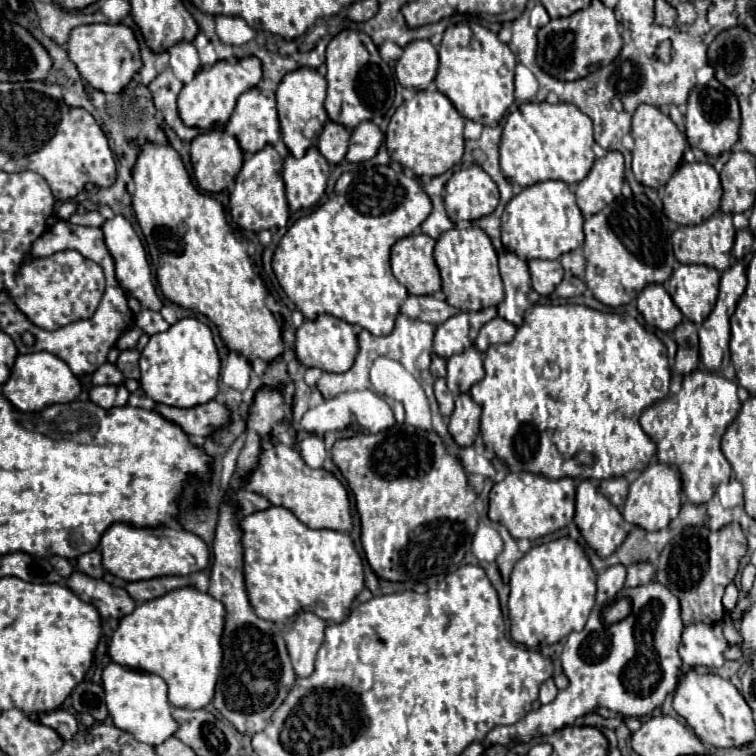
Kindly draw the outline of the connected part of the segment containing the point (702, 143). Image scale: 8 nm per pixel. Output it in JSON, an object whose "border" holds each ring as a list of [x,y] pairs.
{"border":[[[711,79],[707,85],[697,85],[687,101],[687,139],[693,147],[699,147],[711,157],[731,151],[733,143],[739,139],[739,105],[731,91],[727,91],[717,79]]]}

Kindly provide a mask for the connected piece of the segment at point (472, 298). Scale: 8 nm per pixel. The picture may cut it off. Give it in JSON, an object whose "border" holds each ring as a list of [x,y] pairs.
{"border":[[[479,227],[467,229],[449,229],[445,231],[435,245],[435,263],[443,277],[443,291],[447,303],[457,307],[459,311],[475,311],[491,305],[499,305],[503,301],[503,283],[497,267],[497,253],[489,235]]]}

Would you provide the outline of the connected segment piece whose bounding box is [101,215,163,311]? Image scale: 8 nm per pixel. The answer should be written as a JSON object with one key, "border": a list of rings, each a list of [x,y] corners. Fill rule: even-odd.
{"border":[[[115,215],[115,217],[109,219],[101,229],[103,229],[103,233],[105,233],[107,249],[109,249],[111,255],[113,255],[115,273],[117,273],[117,279],[119,279],[121,287],[125,287],[125,289],[141,303],[141,307],[151,309],[151,311],[161,311],[163,303],[161,303],[161,299],[157,297],[157,291],[155,291],[155,285],[153,285],[153,277],[151,277],[151,267],[149,267],[149,263],[147,263],[147,255],[145,255],[143,243],[141,243],[141,239],[137,237],[137,233],[133,231],[131,223],[129,223],[123,215]]]}

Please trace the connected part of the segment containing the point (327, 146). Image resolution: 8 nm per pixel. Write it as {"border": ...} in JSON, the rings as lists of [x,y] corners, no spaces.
{"border":[[[327,121],[323,125],[323,131],[319,135],[319,143],[317,143],[317,149],[323,153],[323,157],[327,157],[327,161],[331,165],[339,163],[345,153],[347,153],[347,145],[349,145],[349,131],[347,127],[339,125],[339,123],[333,123],[333,121]]]}

